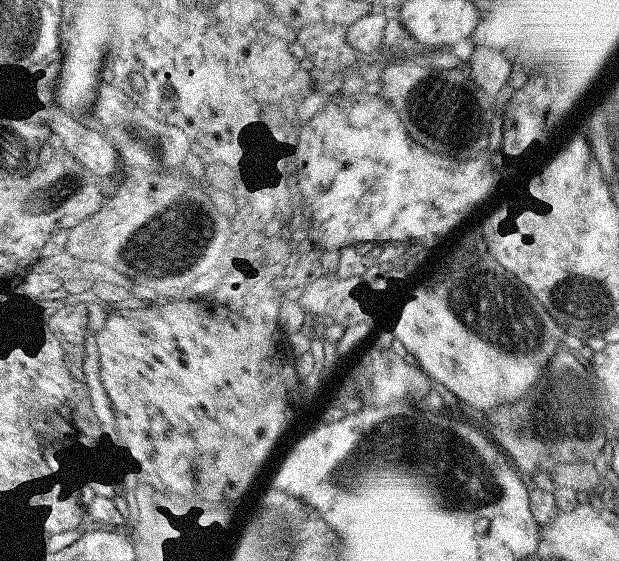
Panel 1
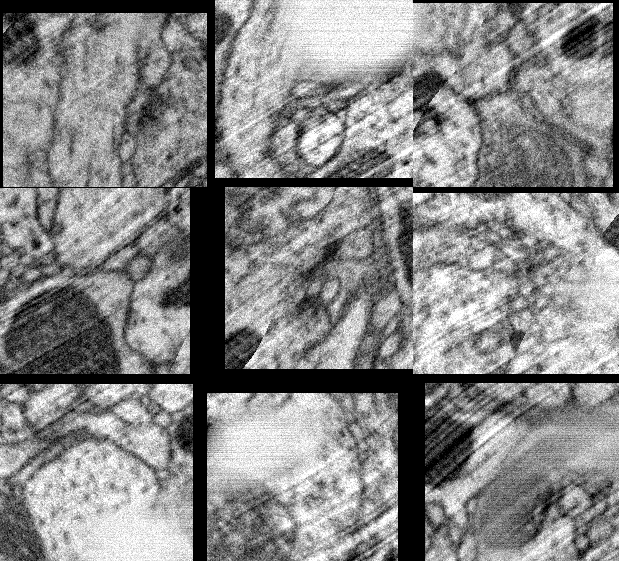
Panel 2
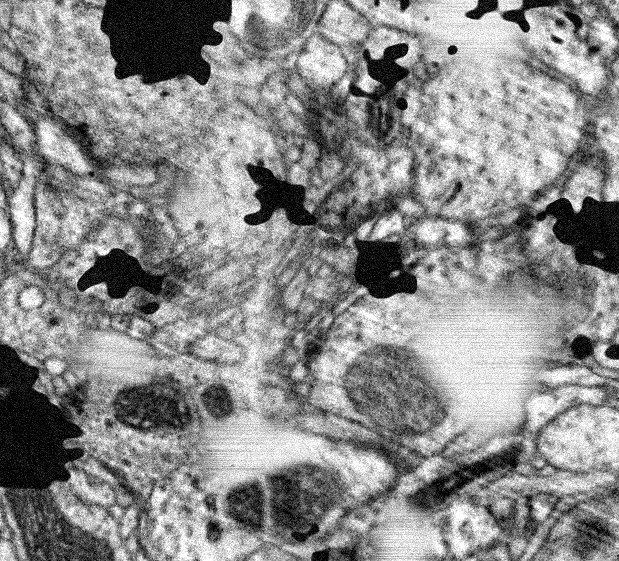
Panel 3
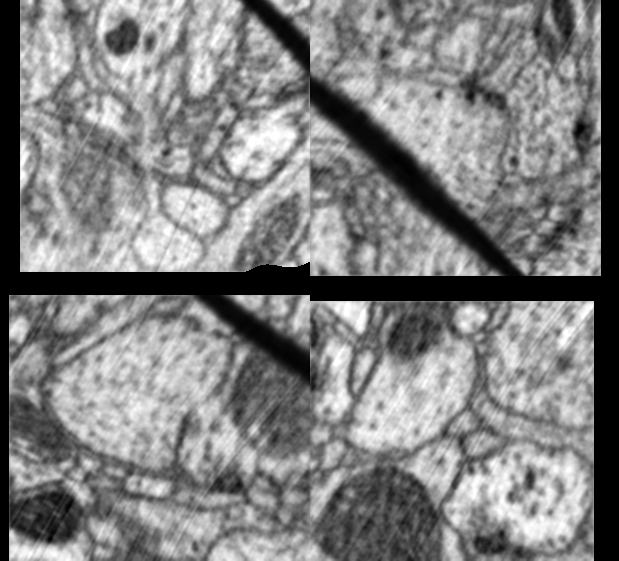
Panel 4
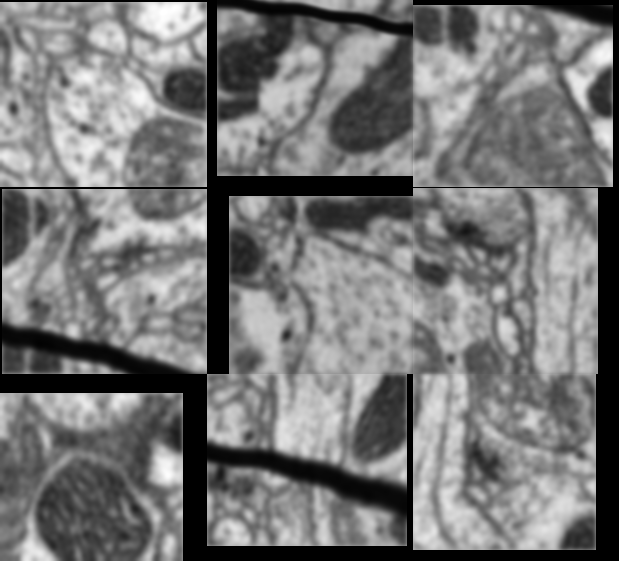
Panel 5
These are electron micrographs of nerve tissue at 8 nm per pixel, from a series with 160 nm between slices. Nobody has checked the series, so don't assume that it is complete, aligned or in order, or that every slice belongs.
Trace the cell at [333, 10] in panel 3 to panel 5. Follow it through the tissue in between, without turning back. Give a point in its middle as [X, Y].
[152, 54]

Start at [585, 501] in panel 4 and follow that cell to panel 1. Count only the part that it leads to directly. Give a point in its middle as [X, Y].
[440, 502]

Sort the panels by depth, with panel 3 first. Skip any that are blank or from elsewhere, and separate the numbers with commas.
3, 4, 2, 5, 1

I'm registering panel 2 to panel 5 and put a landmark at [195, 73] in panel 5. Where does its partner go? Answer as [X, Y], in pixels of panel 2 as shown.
[185, 414]

